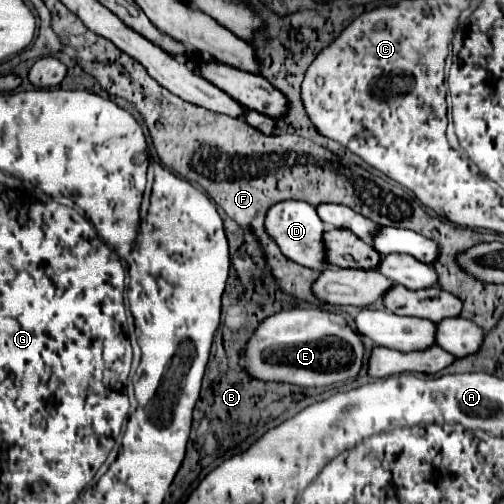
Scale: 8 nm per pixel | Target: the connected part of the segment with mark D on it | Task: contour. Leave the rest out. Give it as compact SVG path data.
M286 200L286 202L276 202L276 206L270 206L270 210L266 212L266 232L274 238L274 242L280 246L282 254L302 266L308 268L322 268L324 262L324 242L322 242L322 234L324 234L324 224L316 214L316 208L312 204L306 202L298 202L298 200Z

